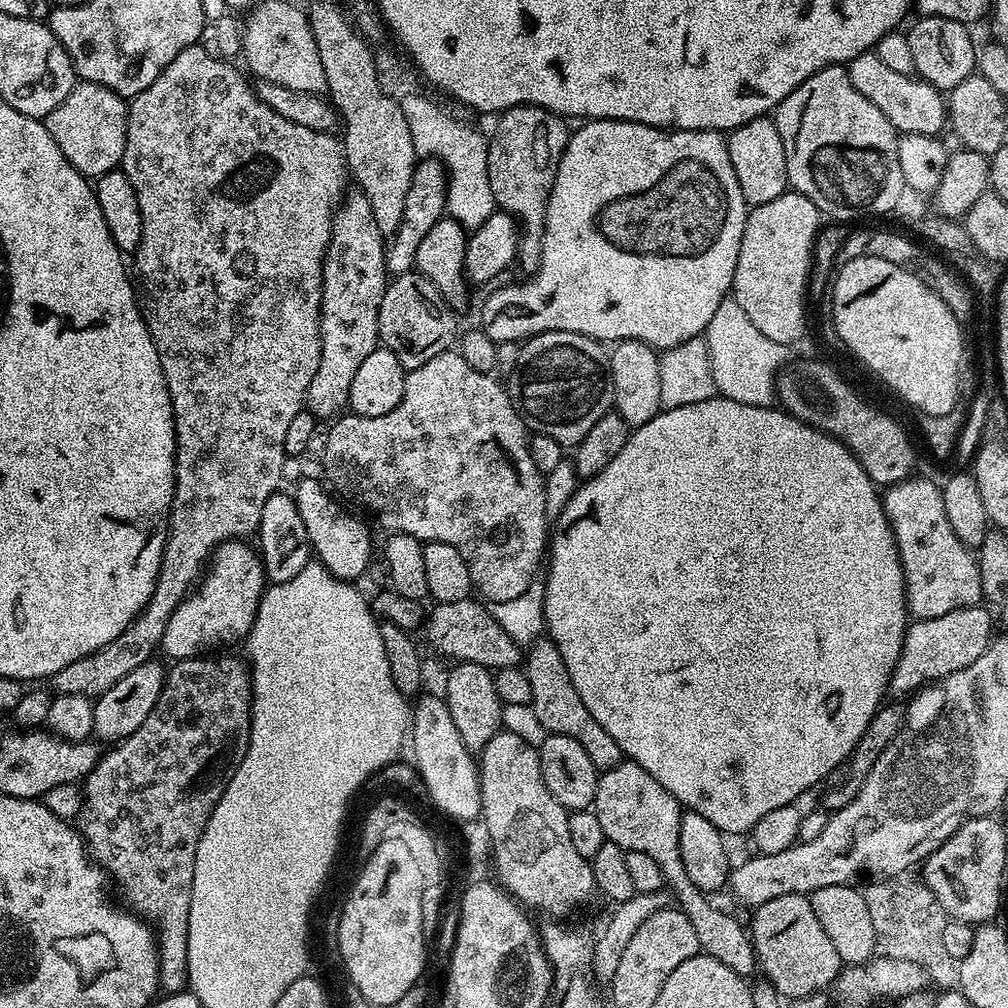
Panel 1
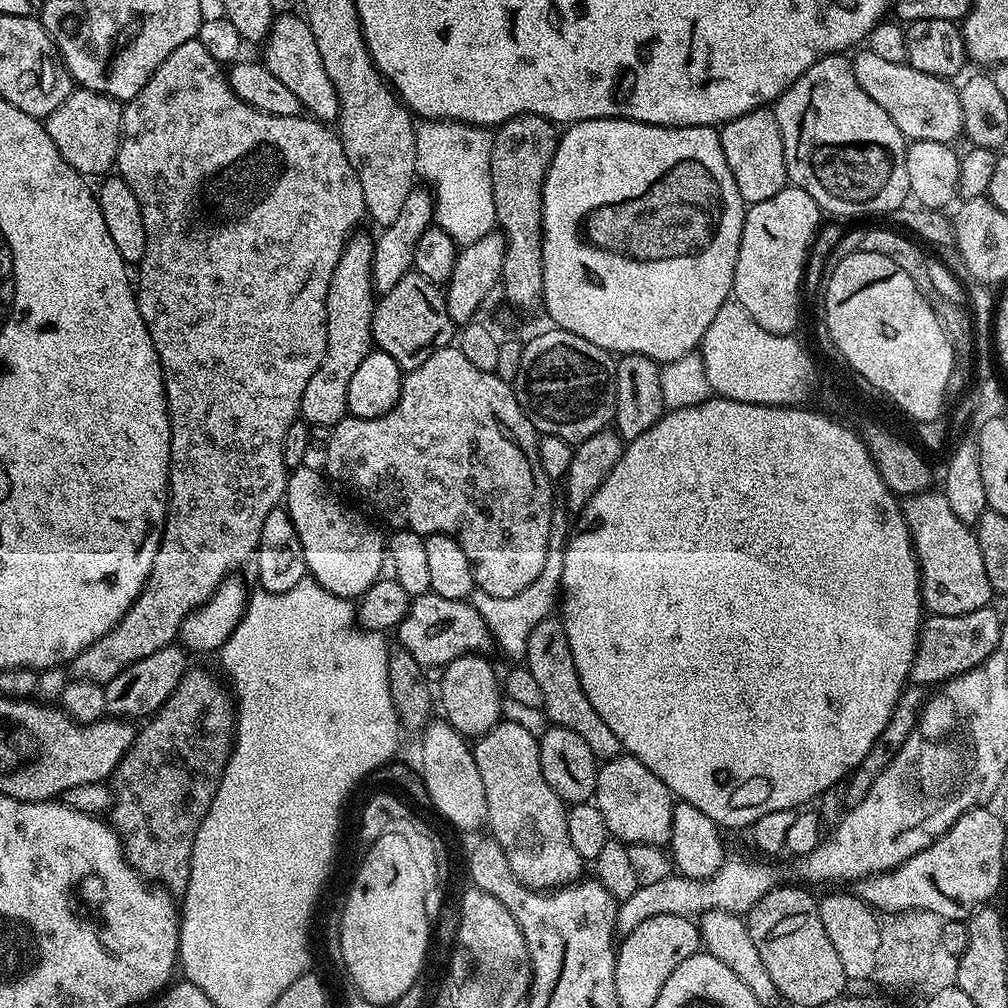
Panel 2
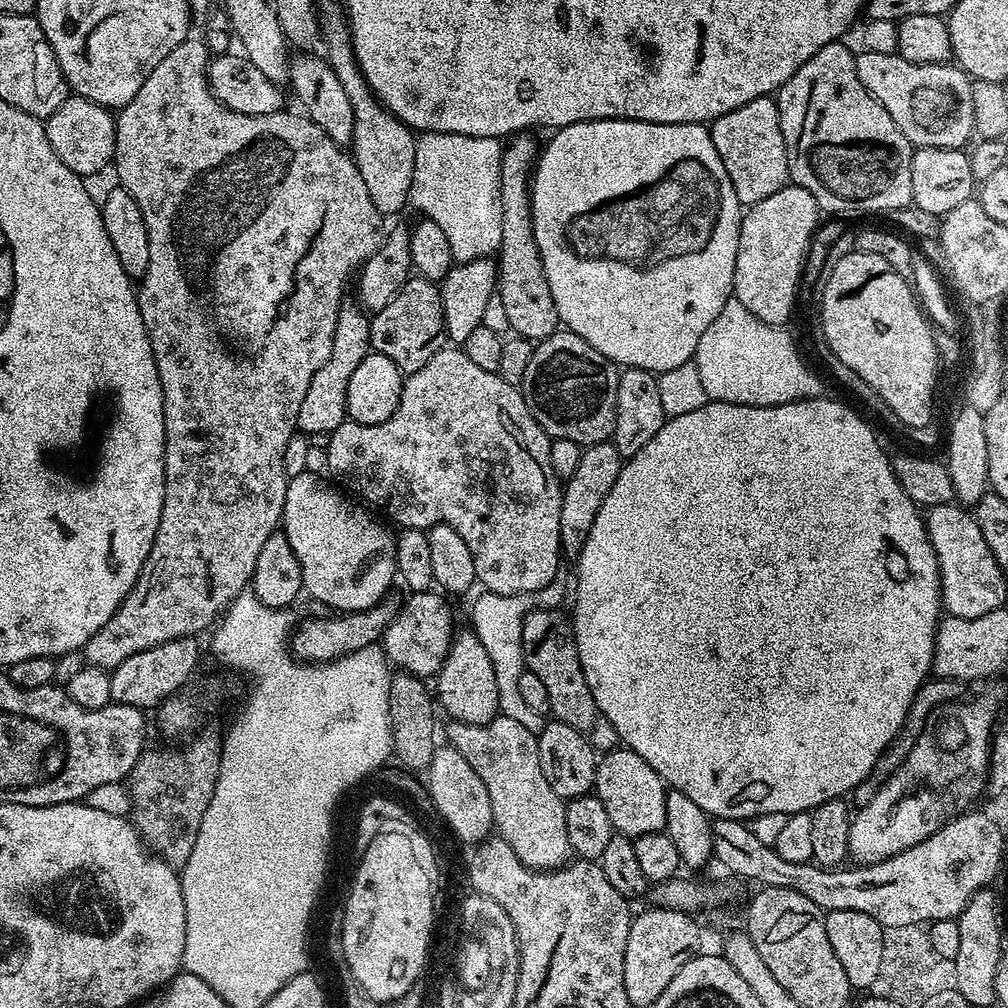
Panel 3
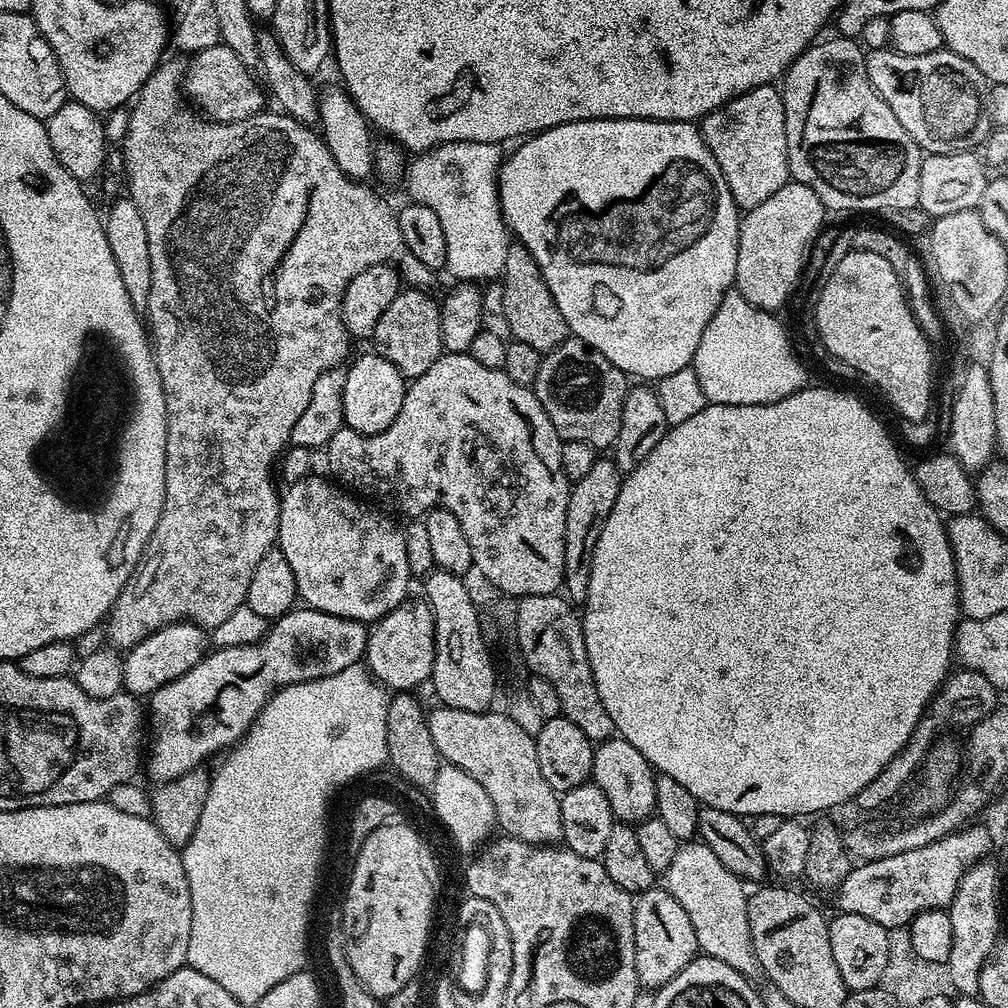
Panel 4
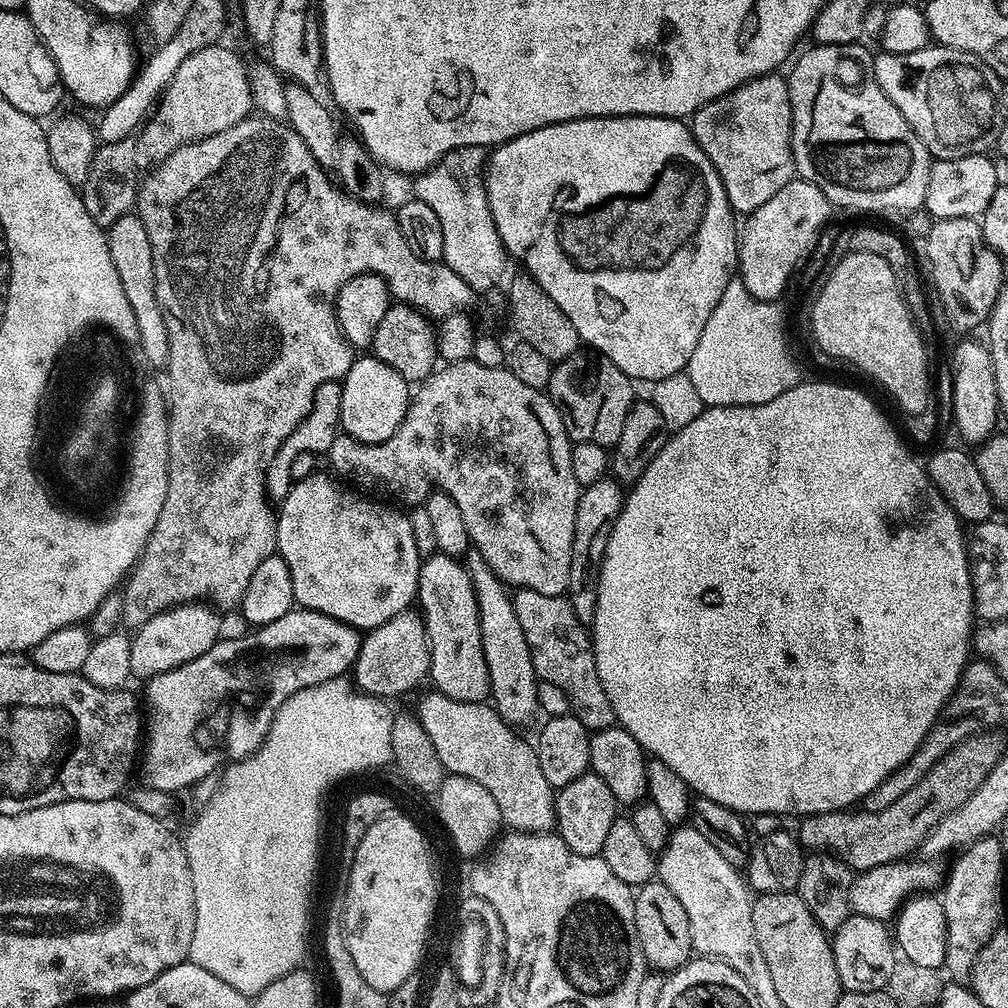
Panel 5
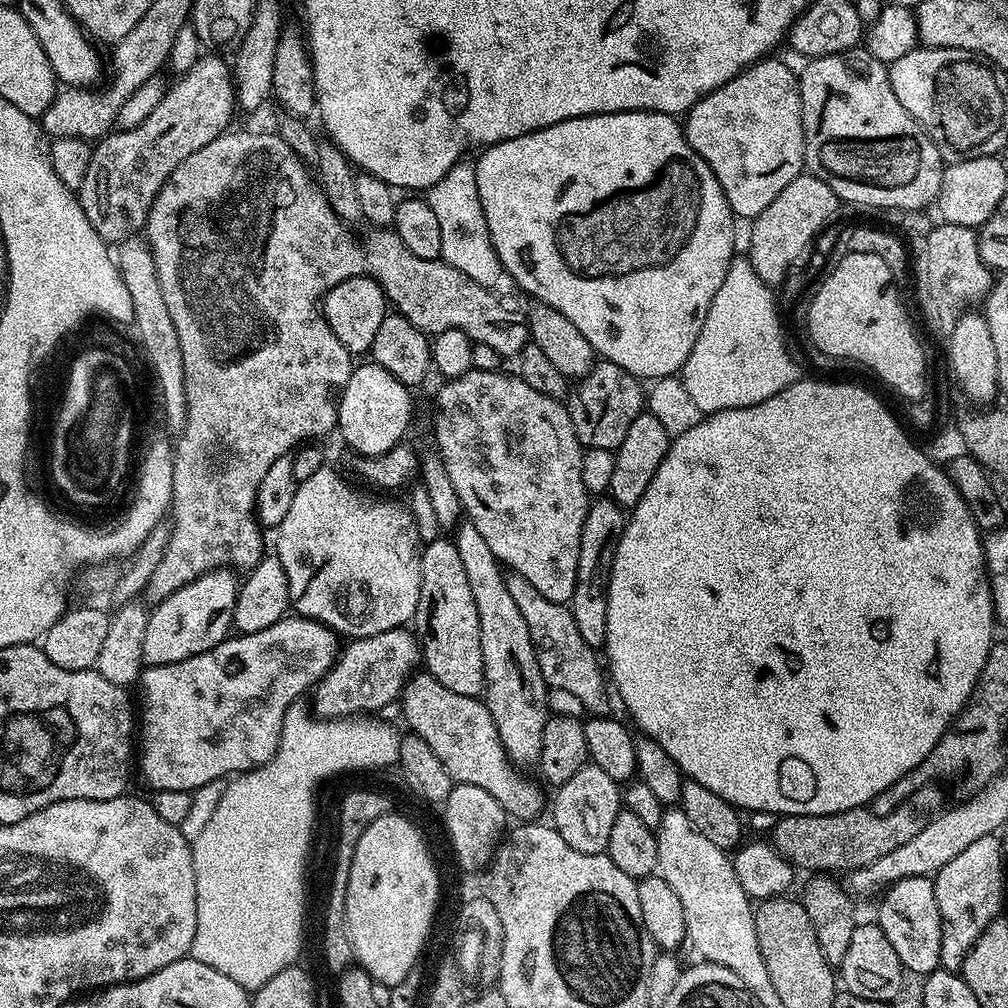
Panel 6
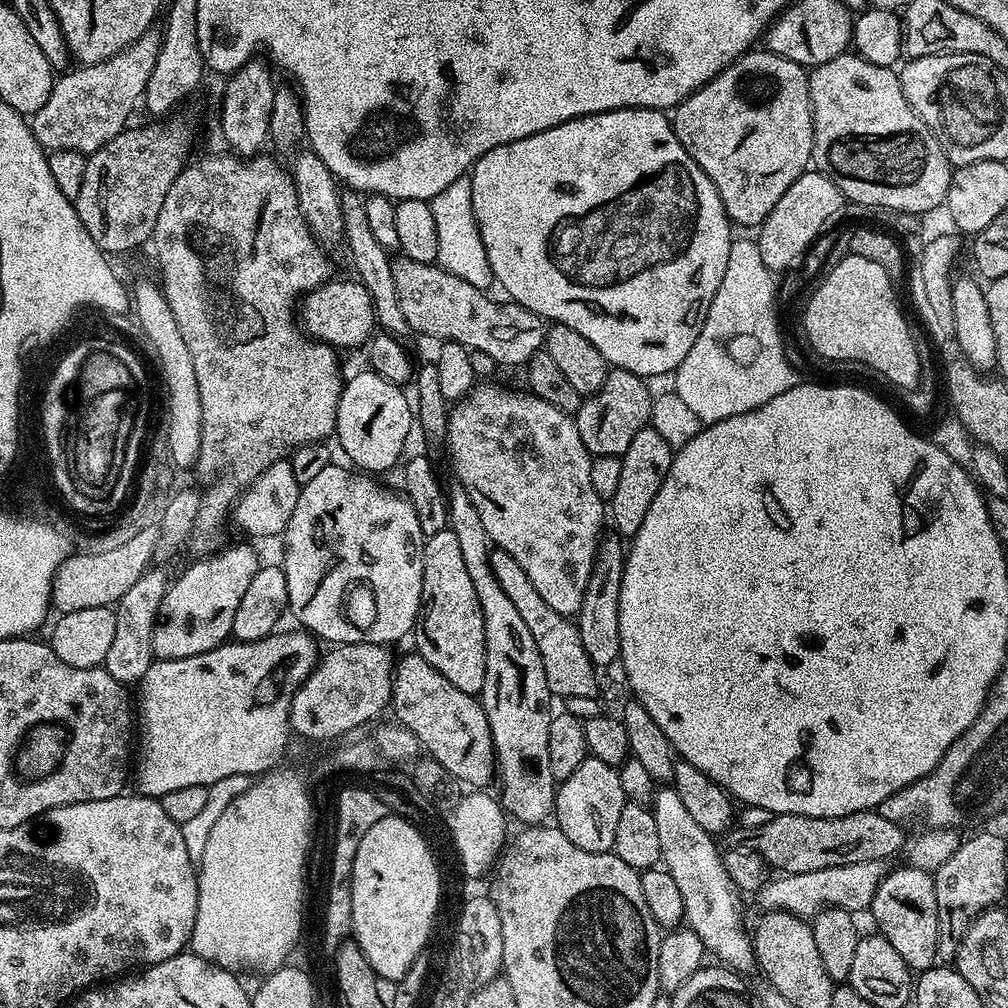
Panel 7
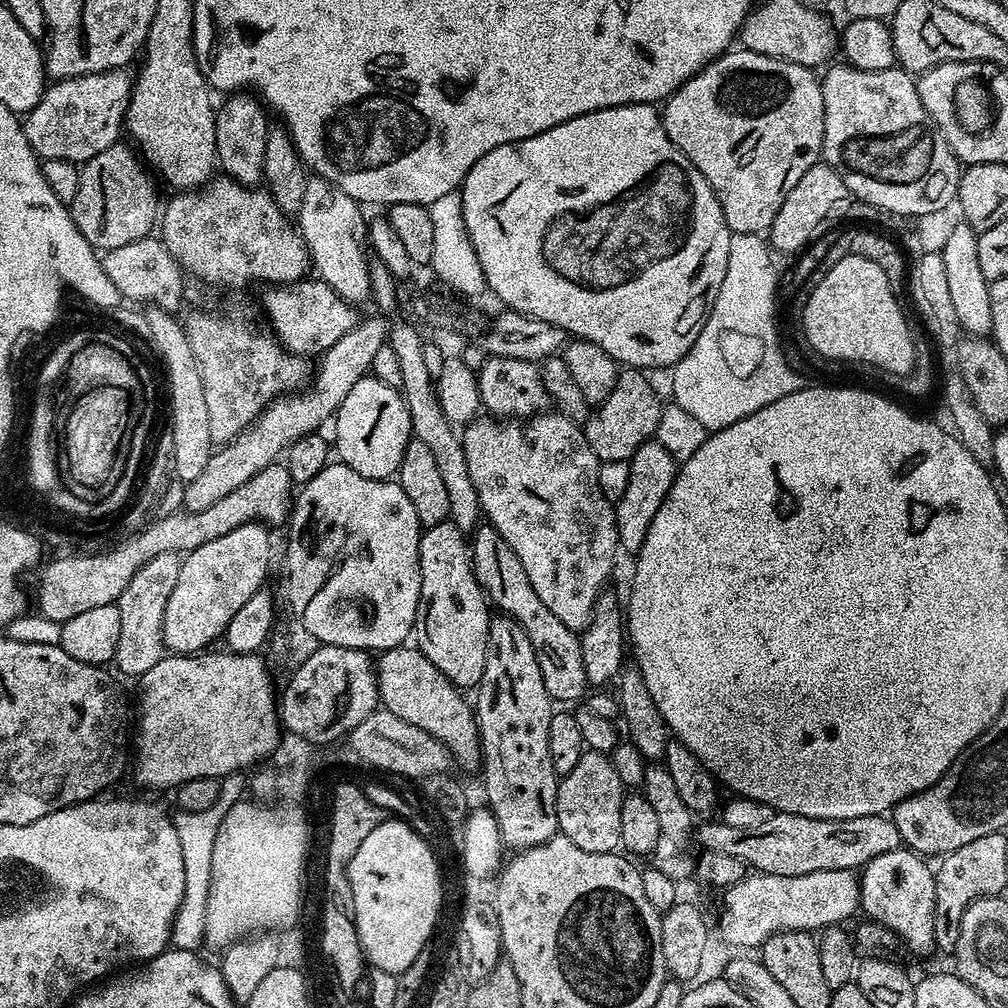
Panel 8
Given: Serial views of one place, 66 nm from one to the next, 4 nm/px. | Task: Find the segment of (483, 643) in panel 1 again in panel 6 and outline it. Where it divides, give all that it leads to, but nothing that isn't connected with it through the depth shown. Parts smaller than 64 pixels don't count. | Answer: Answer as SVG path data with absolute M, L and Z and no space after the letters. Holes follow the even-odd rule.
M405 627L352 640L349 645L341 651L332 669L315 687L316 702L322 711L319 713L323 715L331 715L333 708L348 710L350 714L362 714L364 710L378 710L395 699L397 701L422 658L417 637Z

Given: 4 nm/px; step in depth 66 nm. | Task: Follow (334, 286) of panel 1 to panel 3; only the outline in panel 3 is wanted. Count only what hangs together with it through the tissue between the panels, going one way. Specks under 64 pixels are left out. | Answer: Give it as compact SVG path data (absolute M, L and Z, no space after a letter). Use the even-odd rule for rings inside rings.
M344 302L338 309L338 322L334 326L334 350L330 350L330 358L322 365L322 370L310 378L310 386L306 390L306 398L302 398L302 410L298 410L296 427L309 437L327 437L338 426L342 426L348 415L346 394L350 386L350 378L362 358L372 351L370 342L370 316L359 303Z

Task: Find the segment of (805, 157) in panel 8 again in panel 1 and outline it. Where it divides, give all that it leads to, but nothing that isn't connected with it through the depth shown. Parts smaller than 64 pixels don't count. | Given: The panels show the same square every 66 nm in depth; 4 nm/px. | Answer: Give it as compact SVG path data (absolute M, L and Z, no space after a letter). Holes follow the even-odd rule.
M775 119L751 120L727 133L730 166L734 166L734 178L742 190L745 204L755 206L762 202L774 202L782 193L789 191L786 174L786 150L776 129Z

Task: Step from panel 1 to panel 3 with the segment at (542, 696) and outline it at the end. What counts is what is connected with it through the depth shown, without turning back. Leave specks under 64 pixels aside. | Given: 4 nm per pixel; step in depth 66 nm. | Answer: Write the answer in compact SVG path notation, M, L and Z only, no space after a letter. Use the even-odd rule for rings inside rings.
M533 608L525 618L522 626L522 650L526 669L538 676L546 686L549 698L549 713L566 726L578 730L586 742L598 754L611 752L618 741L614 726L610 726L610 718L598 710L598 702L594 702L594 694L590 694L590 686L586 686L586 674L582 674L582 662L578 658L576 635L572 629L571 619L563 616L560 608Z

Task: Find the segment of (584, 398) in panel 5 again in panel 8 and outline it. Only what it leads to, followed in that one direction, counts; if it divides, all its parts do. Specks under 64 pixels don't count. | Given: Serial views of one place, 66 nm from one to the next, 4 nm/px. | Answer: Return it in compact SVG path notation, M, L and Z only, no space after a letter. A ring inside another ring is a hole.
M621 369L614 390L603 403L597 405L595 410L600 413L600 453L596 456L601 462L623 460L655 435L664 404L645 376L641 369Z

